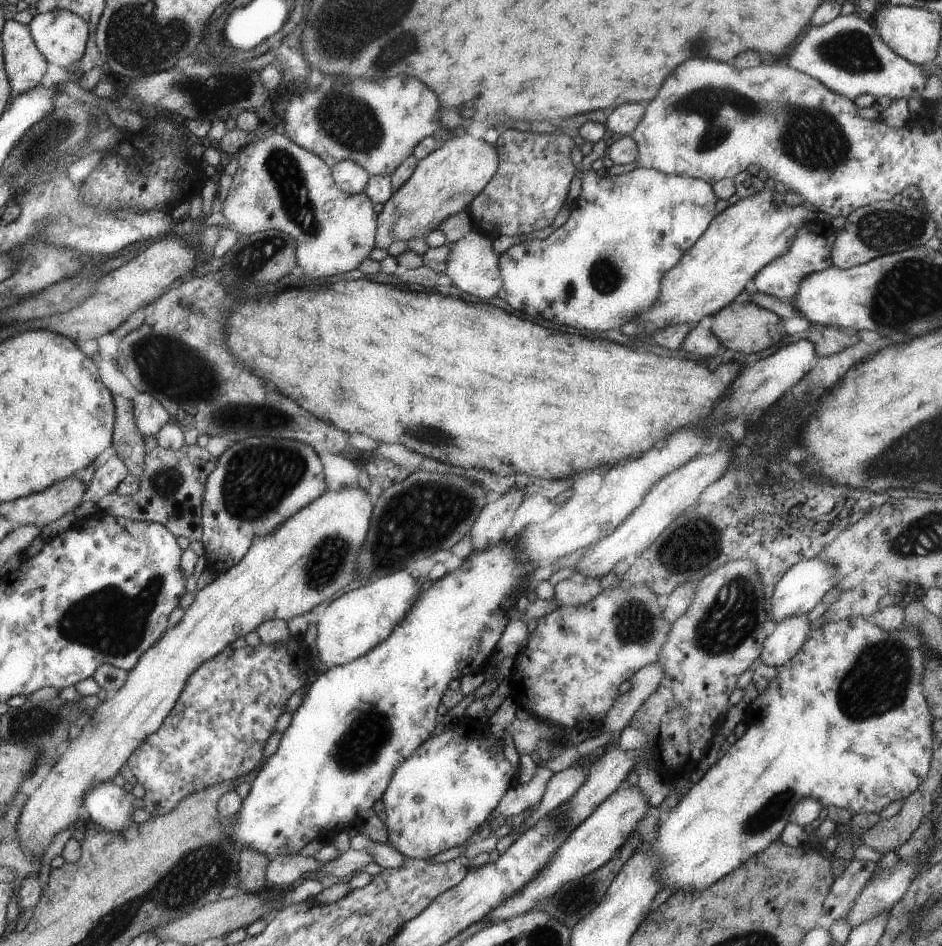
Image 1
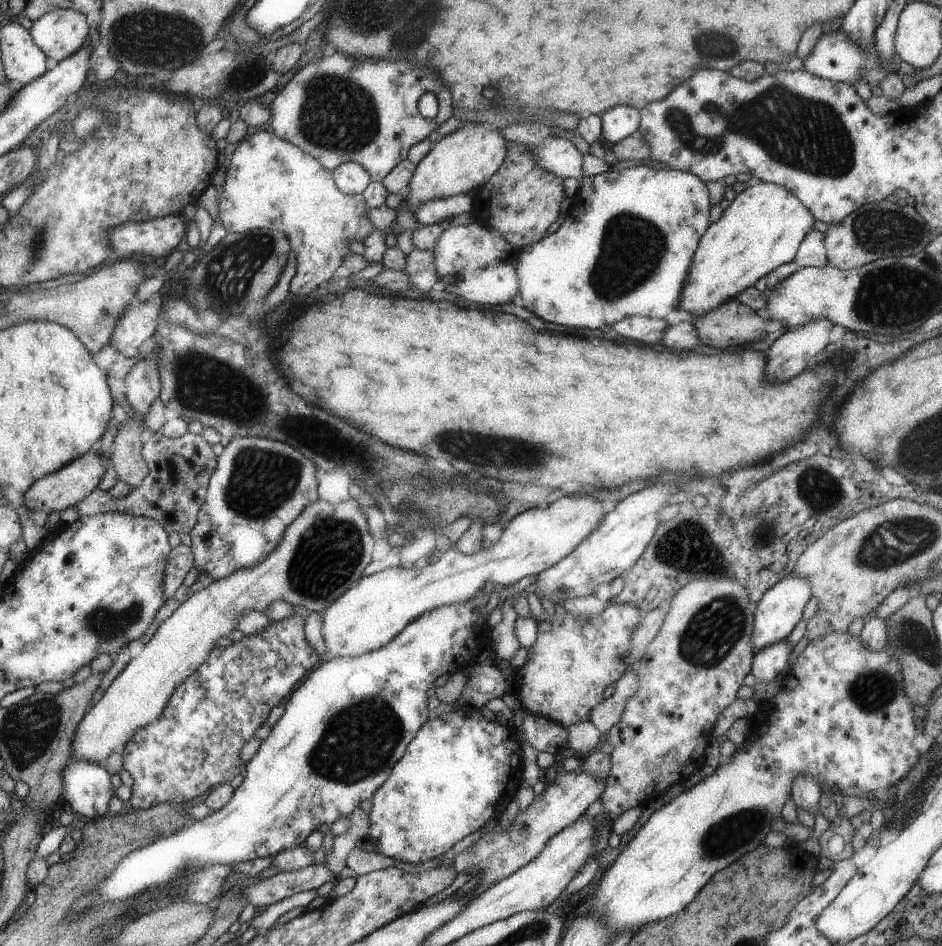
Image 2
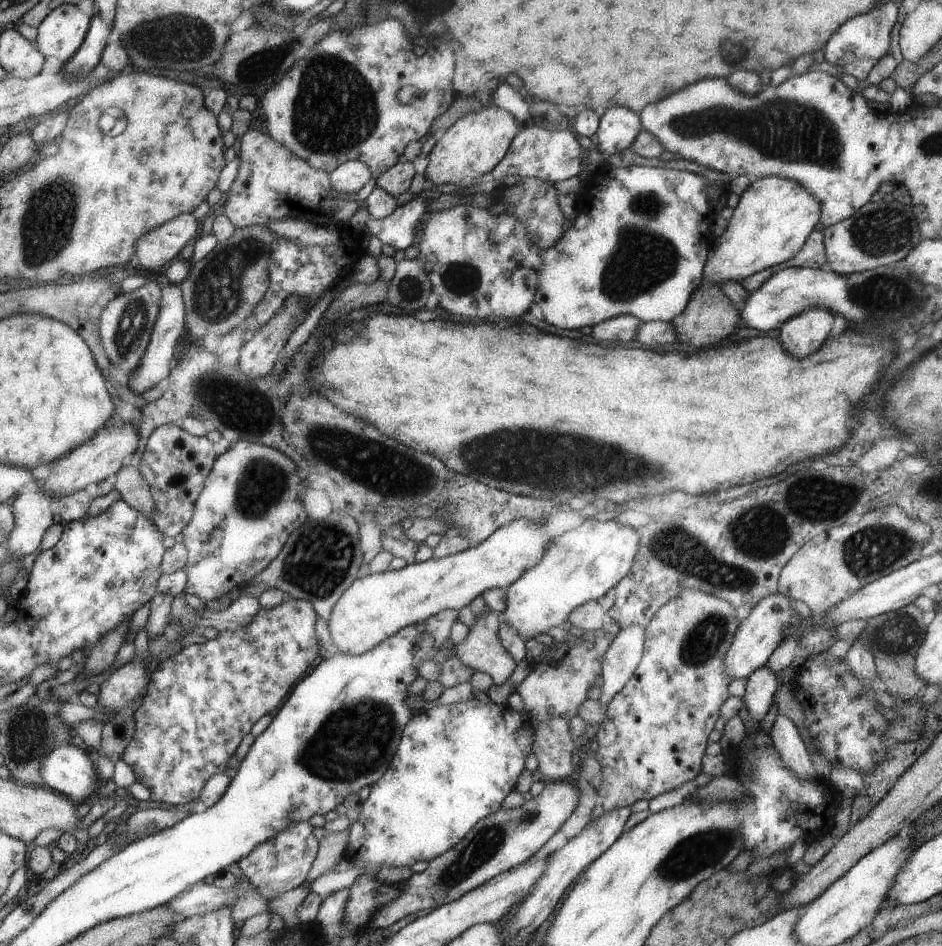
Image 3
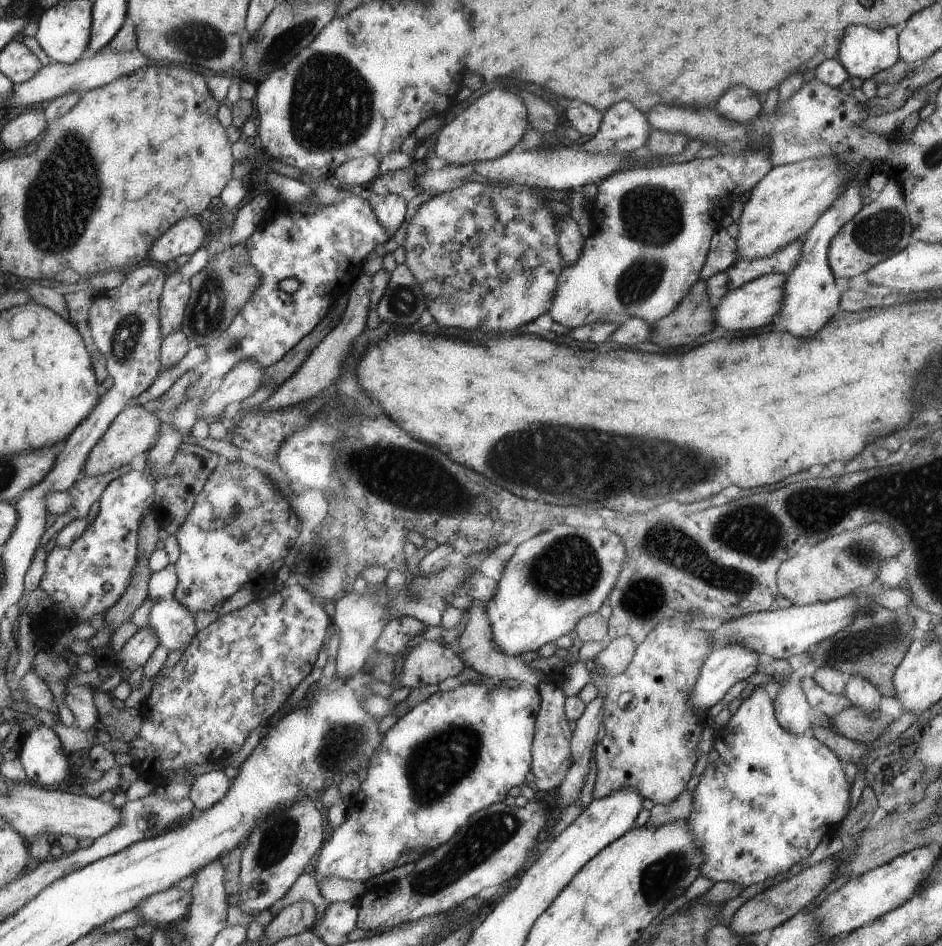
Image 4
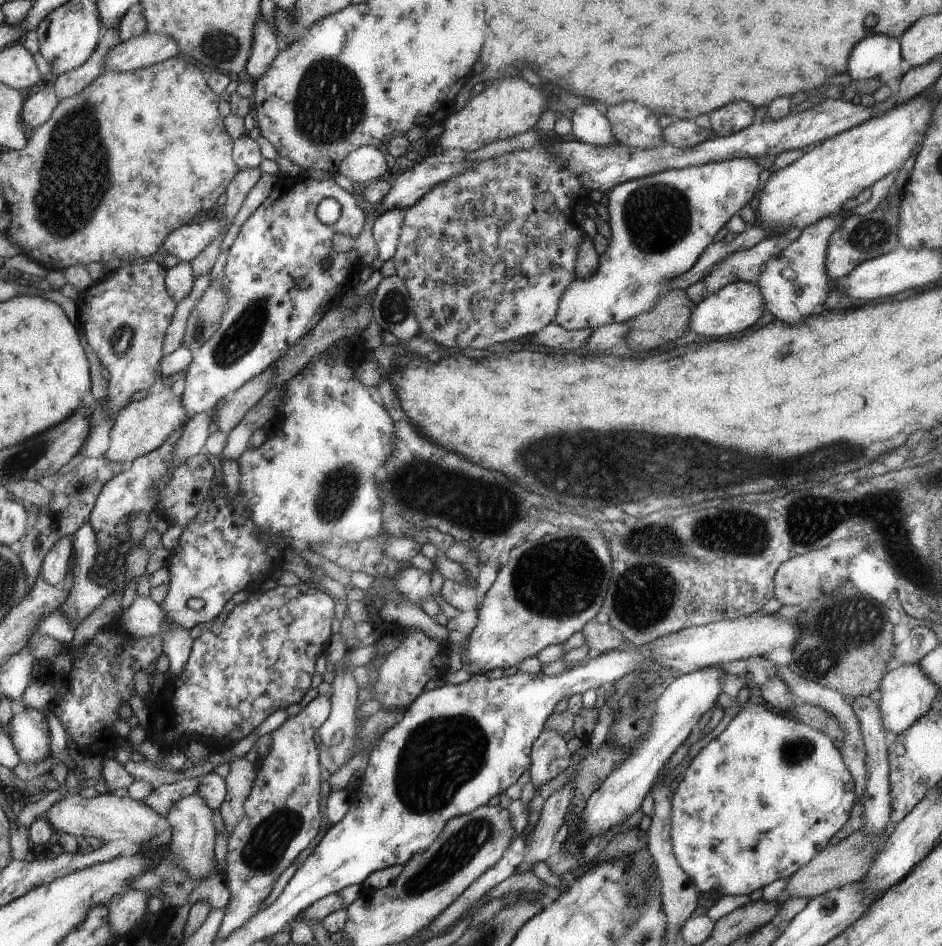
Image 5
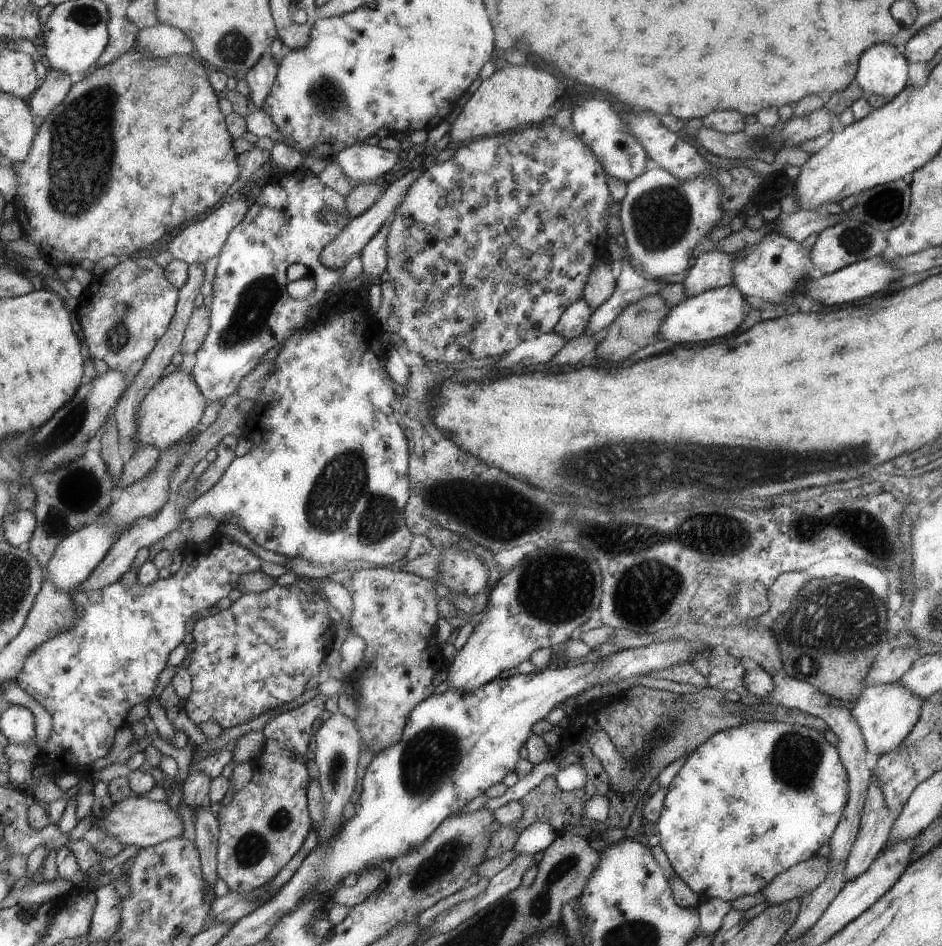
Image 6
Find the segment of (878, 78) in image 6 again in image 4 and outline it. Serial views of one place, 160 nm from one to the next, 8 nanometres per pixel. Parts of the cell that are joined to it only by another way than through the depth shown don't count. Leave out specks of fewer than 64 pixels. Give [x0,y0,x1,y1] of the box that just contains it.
[834,24,903,81]

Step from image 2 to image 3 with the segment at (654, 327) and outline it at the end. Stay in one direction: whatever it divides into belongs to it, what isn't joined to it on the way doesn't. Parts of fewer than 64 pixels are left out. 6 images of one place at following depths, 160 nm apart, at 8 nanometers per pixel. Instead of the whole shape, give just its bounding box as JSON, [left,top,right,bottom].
[588,315,642,342]

